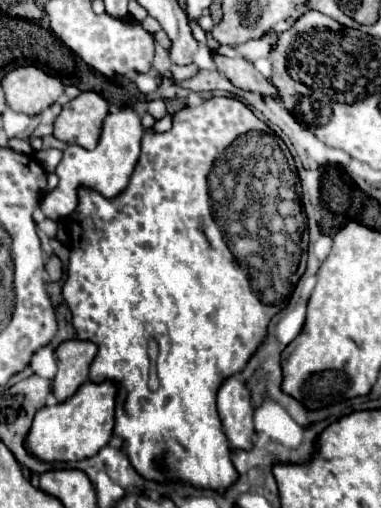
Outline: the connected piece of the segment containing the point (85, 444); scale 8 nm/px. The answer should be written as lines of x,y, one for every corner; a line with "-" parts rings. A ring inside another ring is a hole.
87,381
67,401
39,409
37,417
33,419
33,429
29,431
29,453
41,457
41,461
79,461
95,455
109,443
113,435
115,397
115,381

